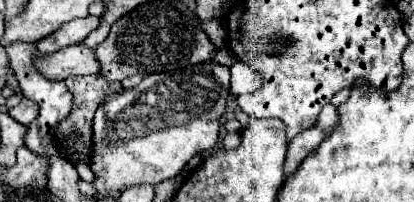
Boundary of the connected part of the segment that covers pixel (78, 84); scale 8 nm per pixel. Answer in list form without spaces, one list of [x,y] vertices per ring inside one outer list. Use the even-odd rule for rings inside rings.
[[[89,75],[89,77],[69,77],[65,79],[65,85],[69,89],[69,93],[73,95],[73,105],[71,105],[71,113],[67,119],[63,119],[57,125],[57,135],[53,137],[57,151],[61,151],[59,155],[65,157],[67,161],[71,161],[73,167],[77,167],[79,163],[91,165],[91,155],[93,155],[93,115],[95,109],[103,103],[103,99],[107,95],[115,95],[119,93],[123,87],[121,83],[109,83],[101,77]]]

